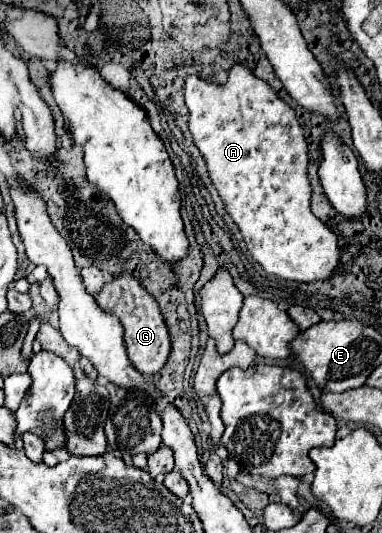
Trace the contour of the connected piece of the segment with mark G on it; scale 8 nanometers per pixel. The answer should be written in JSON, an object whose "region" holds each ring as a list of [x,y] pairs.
{"region":[[[119,276],[115,278],[111,284],[103,286],[103,290],[97,296],[97,304],[117,316],[123,324],[123,340],[125,340],[125,348],[127,348],[127,356],[131,360],[131,364],[143,374],[143,376],[153,376],[155,372],[159,372],[169,356],[171,350],[171,342],[169,342],[169,334],[167,334],[167,326],[163,322],[163,316],[159,312],[159,306],[155,302],[155,298],[151,294],[147,294],[139,280],[135,280],[133,276]]]}

